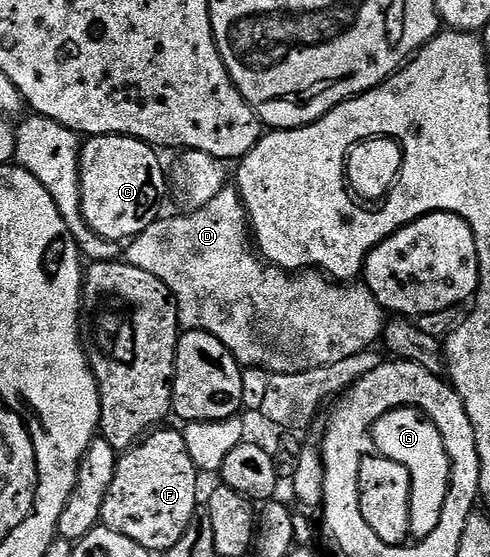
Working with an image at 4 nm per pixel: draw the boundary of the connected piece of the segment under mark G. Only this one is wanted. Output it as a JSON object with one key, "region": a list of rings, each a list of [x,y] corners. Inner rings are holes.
{"region":[[[396,408],[378,418],[372,425],[370,444],[377,453],[393,459],[409,471],[412,492],[409,498],[409,522],[411,535],[416,540],[425,540],[440,525],[444,516],[444,503],[448,493],[448,483],[452,480],[450,458],[442,442],[440,432],[428,421],[423,412],[415,408]]]}

